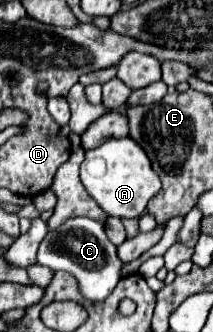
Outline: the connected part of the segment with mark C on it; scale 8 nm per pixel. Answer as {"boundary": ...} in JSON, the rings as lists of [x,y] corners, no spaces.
{"boundary":[[[71,217],[55,231],[49,231],[39,245],[37,263],[51,267],[53,271],[69,271],[77,277],[83,297],[89,301],[103,301],[111,295],[121,277],[125,263],[117,257],[117,247],[109,241],[103,225],[89,217]]]}

